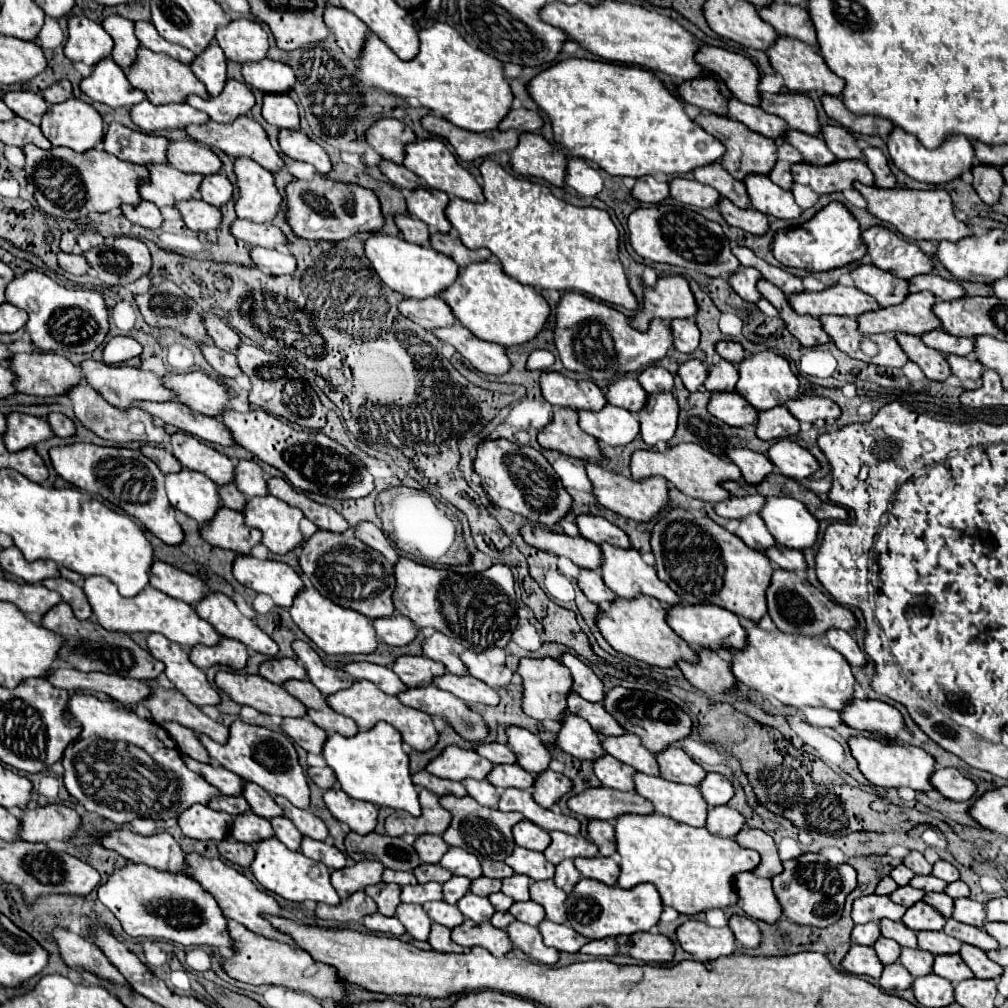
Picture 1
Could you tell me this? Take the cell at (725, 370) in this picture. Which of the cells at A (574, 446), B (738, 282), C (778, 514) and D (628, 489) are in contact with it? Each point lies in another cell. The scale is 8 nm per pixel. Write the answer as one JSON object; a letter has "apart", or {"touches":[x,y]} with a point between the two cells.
{"A":"apart","B":"apart","C":"apart","D":"apart"}

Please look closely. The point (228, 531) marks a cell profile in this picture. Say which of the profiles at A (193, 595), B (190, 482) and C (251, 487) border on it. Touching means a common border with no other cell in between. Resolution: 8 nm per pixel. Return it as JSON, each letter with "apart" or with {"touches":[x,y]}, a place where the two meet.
{"A":"apart","B":{"touches":[212,516]},"C":"apart"}

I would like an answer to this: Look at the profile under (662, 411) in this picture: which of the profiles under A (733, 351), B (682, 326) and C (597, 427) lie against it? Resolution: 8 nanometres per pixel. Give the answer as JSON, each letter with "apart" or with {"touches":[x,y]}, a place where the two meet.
{"A":"apart","B":"apart","C":{"touches":[639,424]}}

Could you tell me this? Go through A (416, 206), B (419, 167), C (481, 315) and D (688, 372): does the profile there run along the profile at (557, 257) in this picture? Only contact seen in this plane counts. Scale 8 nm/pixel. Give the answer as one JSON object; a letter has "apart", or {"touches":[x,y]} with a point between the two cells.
{"A":{"touches":[446,214]},"B":{"touches":[470,200]},"C":{"touches":[516,279]},"D":"apart"}

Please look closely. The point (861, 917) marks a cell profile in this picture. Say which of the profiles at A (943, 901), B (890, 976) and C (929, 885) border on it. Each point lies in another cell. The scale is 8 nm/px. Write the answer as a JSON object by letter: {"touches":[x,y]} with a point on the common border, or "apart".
{"A":"apart","B":"apart","C":"apart"}

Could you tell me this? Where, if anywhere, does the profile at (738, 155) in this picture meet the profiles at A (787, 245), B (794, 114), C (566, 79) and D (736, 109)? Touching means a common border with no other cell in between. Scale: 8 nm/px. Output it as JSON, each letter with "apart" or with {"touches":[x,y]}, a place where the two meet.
{"A":"apart","B":"apart","C":{"touches":[712,135]},"D":{"touches":[751,129]}}

